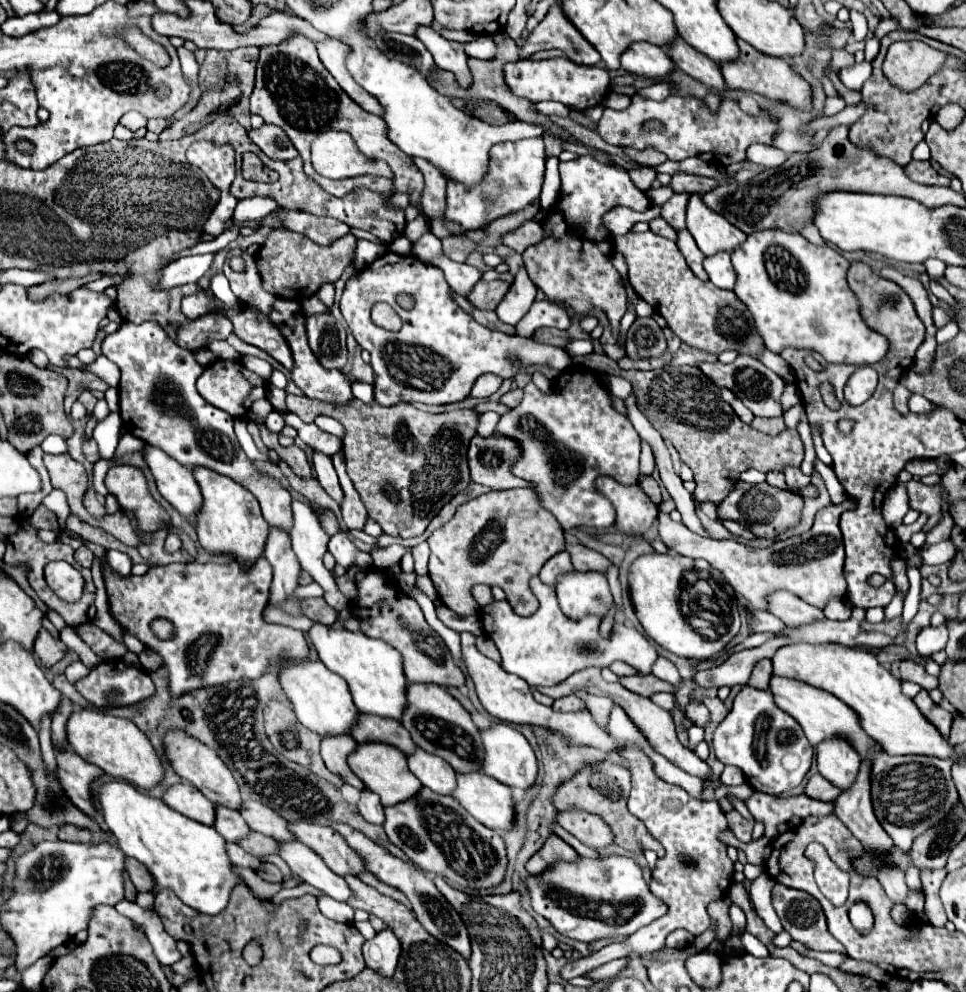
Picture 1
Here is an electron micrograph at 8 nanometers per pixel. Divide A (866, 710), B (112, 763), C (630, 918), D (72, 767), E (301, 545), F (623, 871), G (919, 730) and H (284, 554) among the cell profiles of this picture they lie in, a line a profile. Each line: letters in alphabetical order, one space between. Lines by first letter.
A G
B
C F
D
E
H

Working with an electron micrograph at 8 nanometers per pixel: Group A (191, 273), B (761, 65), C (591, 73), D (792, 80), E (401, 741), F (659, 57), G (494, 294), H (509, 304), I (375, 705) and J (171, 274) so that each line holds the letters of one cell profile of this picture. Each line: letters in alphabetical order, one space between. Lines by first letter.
A J
B D
C
E
F
G
H
I

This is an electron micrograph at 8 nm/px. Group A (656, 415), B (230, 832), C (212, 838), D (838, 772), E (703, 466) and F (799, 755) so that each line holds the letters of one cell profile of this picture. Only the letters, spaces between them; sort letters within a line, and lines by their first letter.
A E
B
C
D
F

